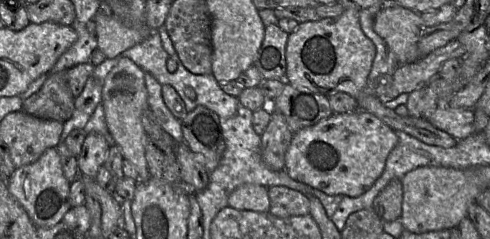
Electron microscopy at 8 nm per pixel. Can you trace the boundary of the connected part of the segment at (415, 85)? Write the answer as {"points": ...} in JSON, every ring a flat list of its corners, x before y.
{"points":[[457,40,449,41,445,46,440,47,428,55,419,58,416,62,399,65,392,74,393,83,389,90,379,97,381,103,395,99,400,94,411,92,428,86,428,83,439,76,442,64,454,58,461,58,465,54,465,48]]}

